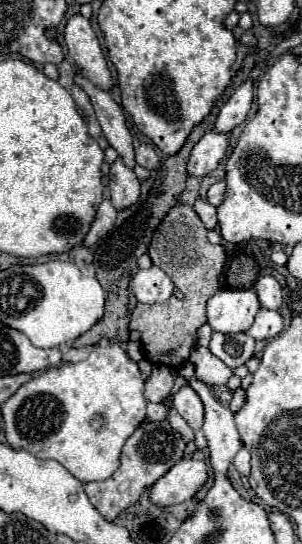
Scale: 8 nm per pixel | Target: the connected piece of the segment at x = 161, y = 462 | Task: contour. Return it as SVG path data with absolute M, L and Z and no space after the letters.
M148 422L142 424L124 444L122 448L122 464L120 468L104 482L88 482L86 494L94 508L108 520L114 520L122 510L132 506L140 494L150 488L160 476L164 476L178 460L184 456L184 446L186 442L178 432L170 428L168 422Z

